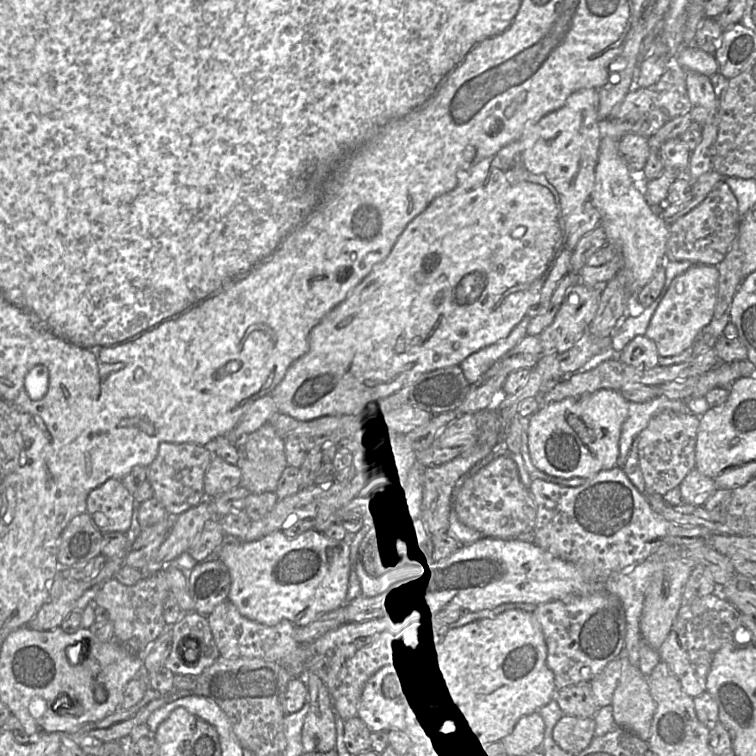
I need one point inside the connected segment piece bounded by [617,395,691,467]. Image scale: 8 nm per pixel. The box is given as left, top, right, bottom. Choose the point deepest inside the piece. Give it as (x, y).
(639, 414)

